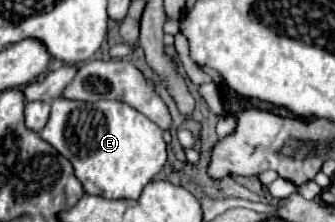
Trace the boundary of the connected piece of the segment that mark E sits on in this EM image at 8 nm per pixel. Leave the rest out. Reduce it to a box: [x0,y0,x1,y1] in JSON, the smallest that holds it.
[39,98,167,200]

